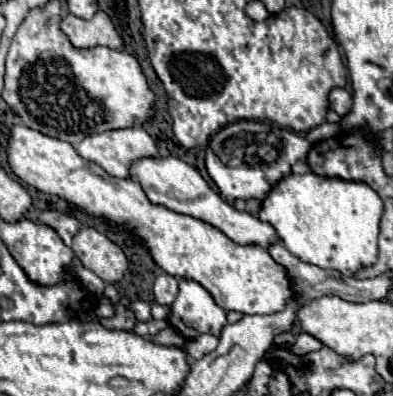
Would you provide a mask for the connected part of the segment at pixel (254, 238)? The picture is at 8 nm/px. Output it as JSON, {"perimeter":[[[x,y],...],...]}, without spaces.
{"perimeter":[[[177,157],[139,159],[131,165],[131,179],[137,179],[141,183],[143,191],[147,193],[151,203],[163,205],[163,207],[183,213],[183,215],[191,215],[201,221],[207,221],[213,227],[217,227],[219,231],[223,231],[237,245],[255,245],[257,243],[267,249],[267,247],[275,245],[275,241],[279,241],[279,235],[275,233],[275,229],[271,225],[259,221],[257,217],[249,215],[247,211],[237,211],[235,207],[231,207],[221,195],[217,195],[209,187],[209,183],[199,175],[197,169],[193,169],[191,165],[183,163]]]}

